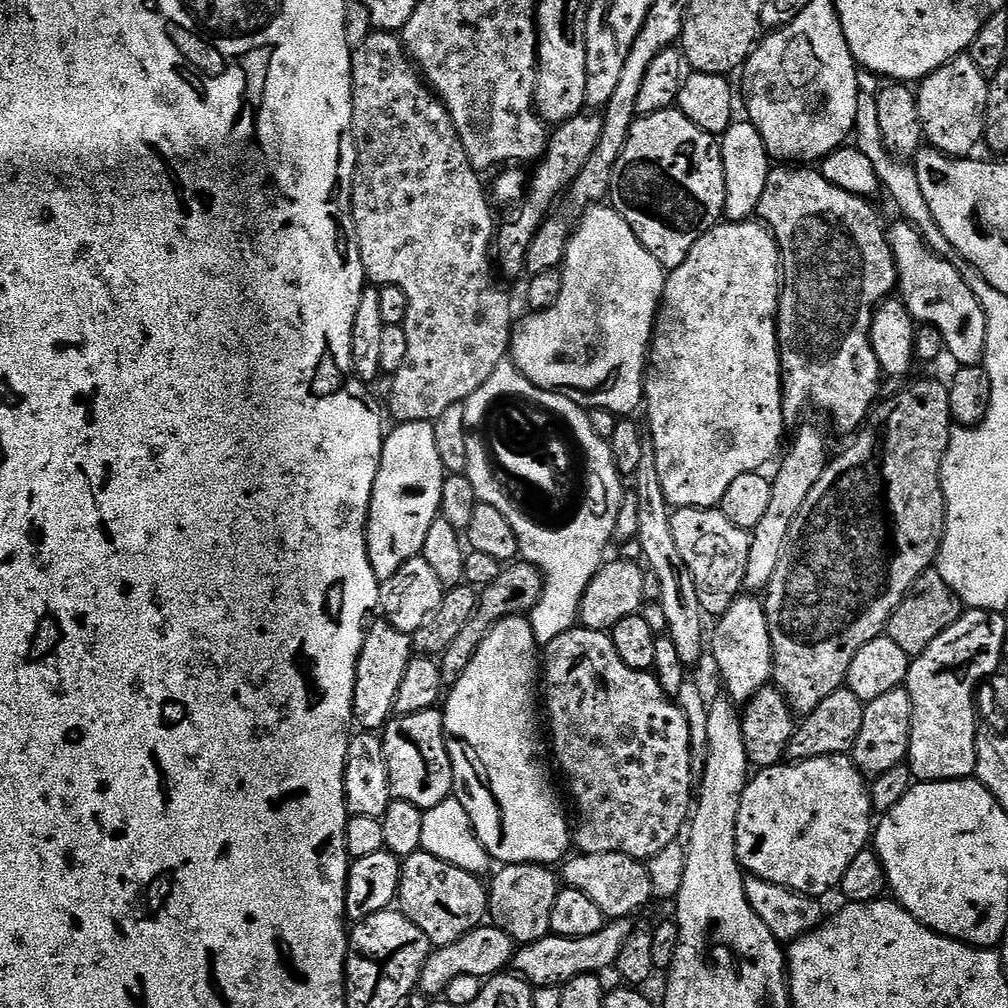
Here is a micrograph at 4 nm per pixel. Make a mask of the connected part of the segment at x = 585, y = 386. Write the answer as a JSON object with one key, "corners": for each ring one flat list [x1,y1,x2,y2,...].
{"corners":[[593,206,583,213,582,220,588,224,596,224,596,232,591,232,588,228,577,227,572,233,572,240,568,244,568,253,562,265,562,294,558,294,558,302,554,302,552,308,547,308,544,312,532,312,524,321,515,325,512,342,510,345,510,359,516,365,517,370,525,376,534,386,538,386,547,392,557,392,570,402,579,404,585,410,601,408,607,412,616,413,617,417,624,418,636,407,641,407,644,399,644,373,646,371,646,361,652,343,652,329,656,327,656,314,660,310,660,298,664,295,664,281,666,279,666,269,656,261,654,254,638,242,634,230,630,230,628,223,617,214,615,208,611,206]]}

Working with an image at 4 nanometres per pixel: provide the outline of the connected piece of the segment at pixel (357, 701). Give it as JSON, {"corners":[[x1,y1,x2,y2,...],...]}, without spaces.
{"corners":[[383,618,377,619,376,625,364,633,362,650,356,663,356,681,354,682,354,702,352,719,365,732,376,732,394,716,394,698,398,698,398,685,406,674,406,666,414,655,412,637,387,623]]}

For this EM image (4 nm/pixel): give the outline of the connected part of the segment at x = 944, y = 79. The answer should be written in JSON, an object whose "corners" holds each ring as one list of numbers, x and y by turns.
{"corners":[[956,56,926,79,919,81,916,101,924,127,924,140,939,152,957,158,967,157,984,138,988,77,981,74,969,56]]}

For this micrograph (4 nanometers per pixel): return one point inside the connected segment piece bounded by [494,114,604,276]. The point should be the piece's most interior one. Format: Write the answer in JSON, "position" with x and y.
{"position":[571,142]}

